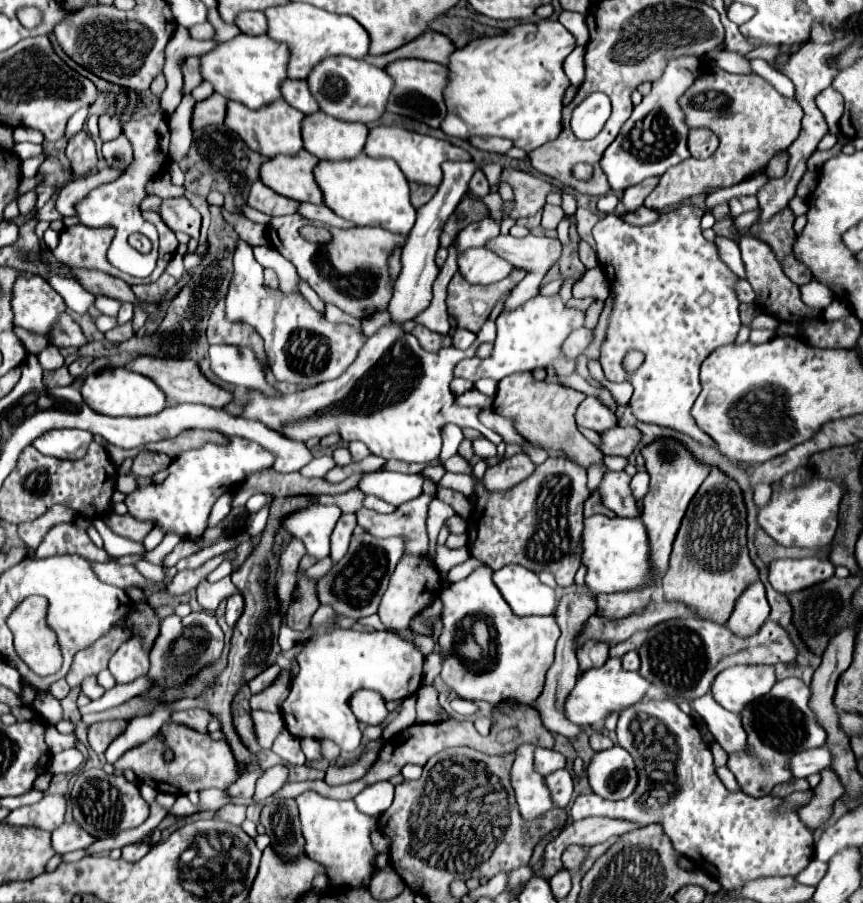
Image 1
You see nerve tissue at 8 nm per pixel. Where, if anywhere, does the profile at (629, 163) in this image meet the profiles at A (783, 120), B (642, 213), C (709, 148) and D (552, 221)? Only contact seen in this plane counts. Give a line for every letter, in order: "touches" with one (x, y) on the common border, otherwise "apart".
A: touches (681, 95)
B: apart
C: touches (687, 144)
D: apart

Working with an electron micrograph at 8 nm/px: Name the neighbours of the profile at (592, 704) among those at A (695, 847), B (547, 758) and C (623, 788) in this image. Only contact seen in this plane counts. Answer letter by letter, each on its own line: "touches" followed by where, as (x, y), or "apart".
A: touches (629, 706)
B: apart
C: apart

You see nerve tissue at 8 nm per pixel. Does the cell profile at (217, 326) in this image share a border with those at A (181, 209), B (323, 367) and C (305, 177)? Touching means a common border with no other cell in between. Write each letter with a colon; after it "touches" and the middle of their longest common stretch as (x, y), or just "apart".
A: apart
B: touches (248, 324)
C: apart

